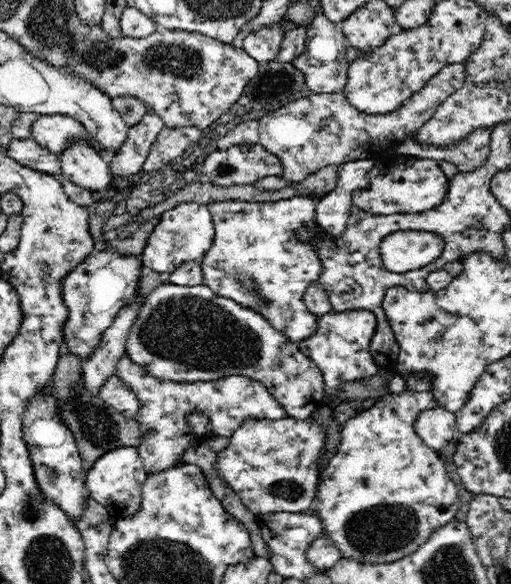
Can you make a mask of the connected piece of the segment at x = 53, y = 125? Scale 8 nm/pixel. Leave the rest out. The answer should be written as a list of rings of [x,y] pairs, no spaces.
[[[63,114],[39,116],[31,126],[30,136],[55,154],[63,151],[72,141],[87,139],[105,159],[112,155],[111,152],[106,152],[101,148],[100,144],[89,136],[88,131],[79,122]]]

